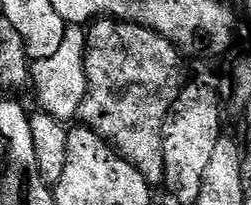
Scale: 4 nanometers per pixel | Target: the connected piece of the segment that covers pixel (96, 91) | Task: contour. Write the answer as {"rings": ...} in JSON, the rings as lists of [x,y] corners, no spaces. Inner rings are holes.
{"rings":[[[106,17],[90,23],[87,30],[87,91],[77,115],[78,121],[97,132],[97,136],[104,138],[125,161],[133,164],[133,168],[145,176],[152,188],[163,186],[163,126],[167,122],[167,115],[171,113],[172,104],[188,81],[187,70],[183,65],[185,59],[172,42],[141,24]]]}

